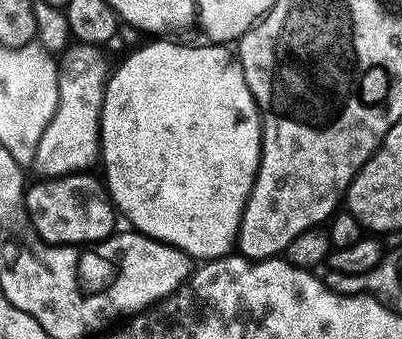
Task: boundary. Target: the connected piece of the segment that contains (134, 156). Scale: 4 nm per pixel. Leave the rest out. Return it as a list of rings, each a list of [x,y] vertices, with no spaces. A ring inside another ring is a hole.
[[[155,38],[152,44],[143,44],[136,52],[131,52],[107,77],[107,89],[103,95],[103,114],[101,117],[101,165],[107,175],[105,187],[112,205],[118,215],[128,220],[134,231],[142,236],[159,240],[163,244],[172,244],[175,248],[199,262],[218,260],[236,247],[241,214],[247,205],[249,194],[253,190],[255,175],[259,172],[259,157],[263,151],[263,126],[259,107],[255,105],[253,94],[245,82],[245,74],[230,47],[214,42],[202,42],[196,48],[187,44],[174,44],[167,38]]]

